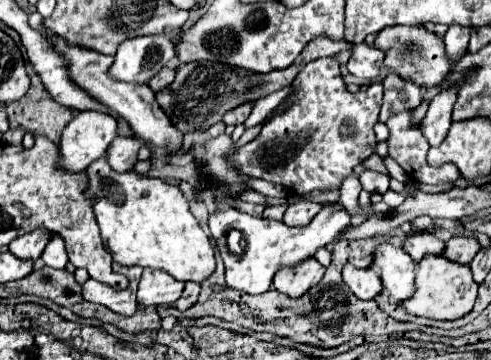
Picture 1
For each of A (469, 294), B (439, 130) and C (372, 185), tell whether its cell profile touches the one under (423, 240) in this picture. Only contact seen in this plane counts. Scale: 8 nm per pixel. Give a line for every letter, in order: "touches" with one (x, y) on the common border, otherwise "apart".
A: touches (428, 255)
B: apart
C: apart

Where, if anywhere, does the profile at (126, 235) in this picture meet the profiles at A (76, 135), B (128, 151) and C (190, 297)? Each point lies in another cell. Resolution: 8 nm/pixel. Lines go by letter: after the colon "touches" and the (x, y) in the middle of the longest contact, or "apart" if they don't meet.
A: touches (94, 161)
B: touches (113, 169)
C: touches (193, 282)

